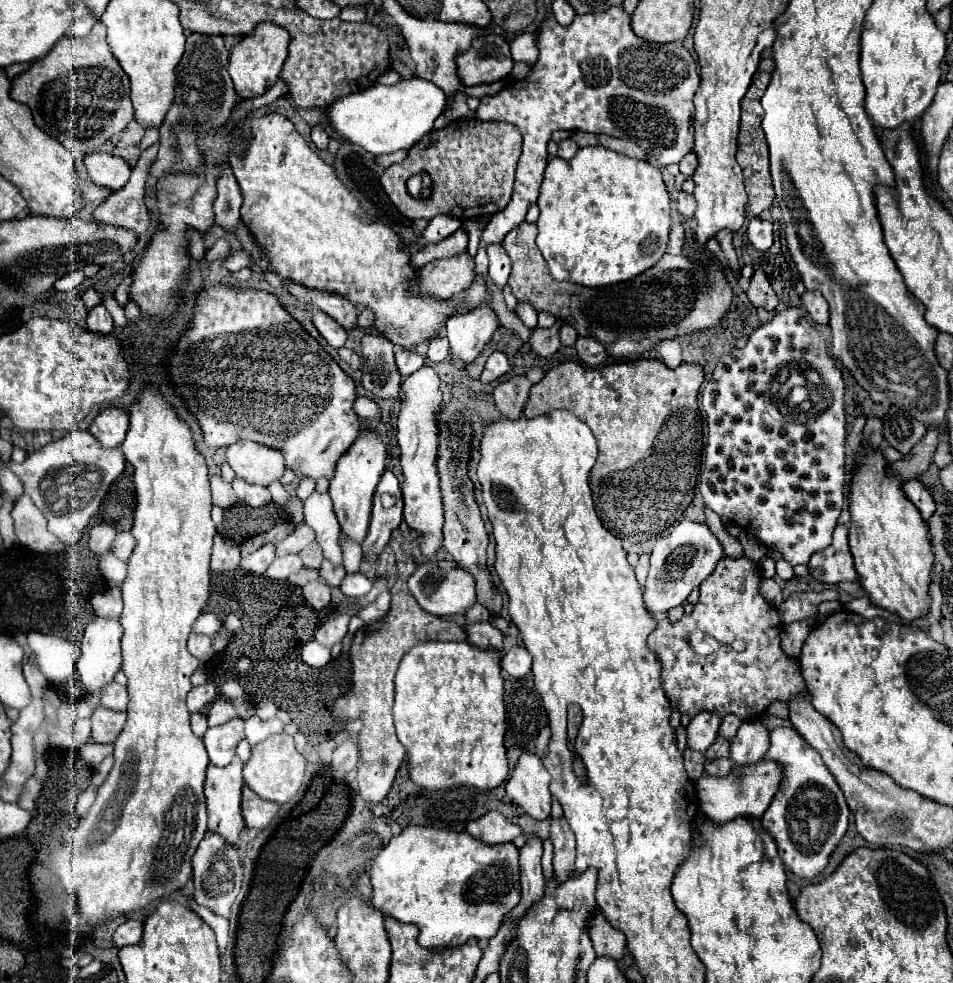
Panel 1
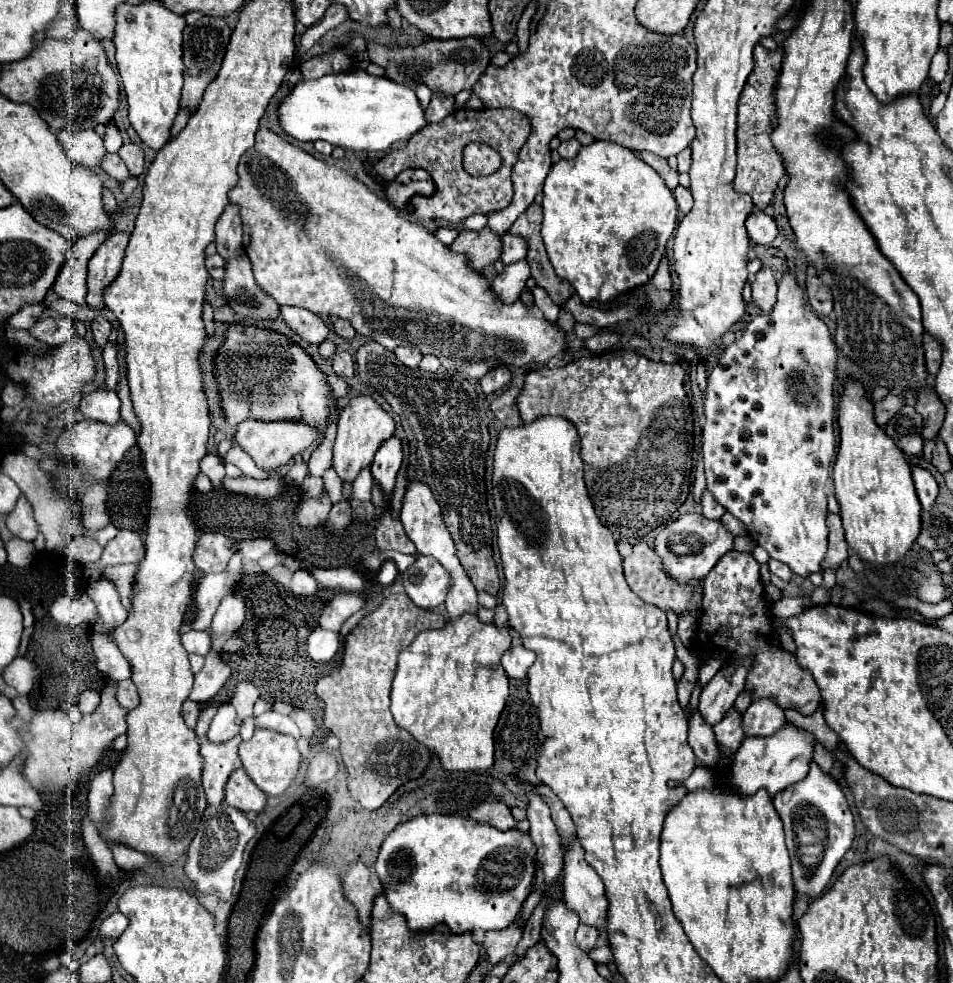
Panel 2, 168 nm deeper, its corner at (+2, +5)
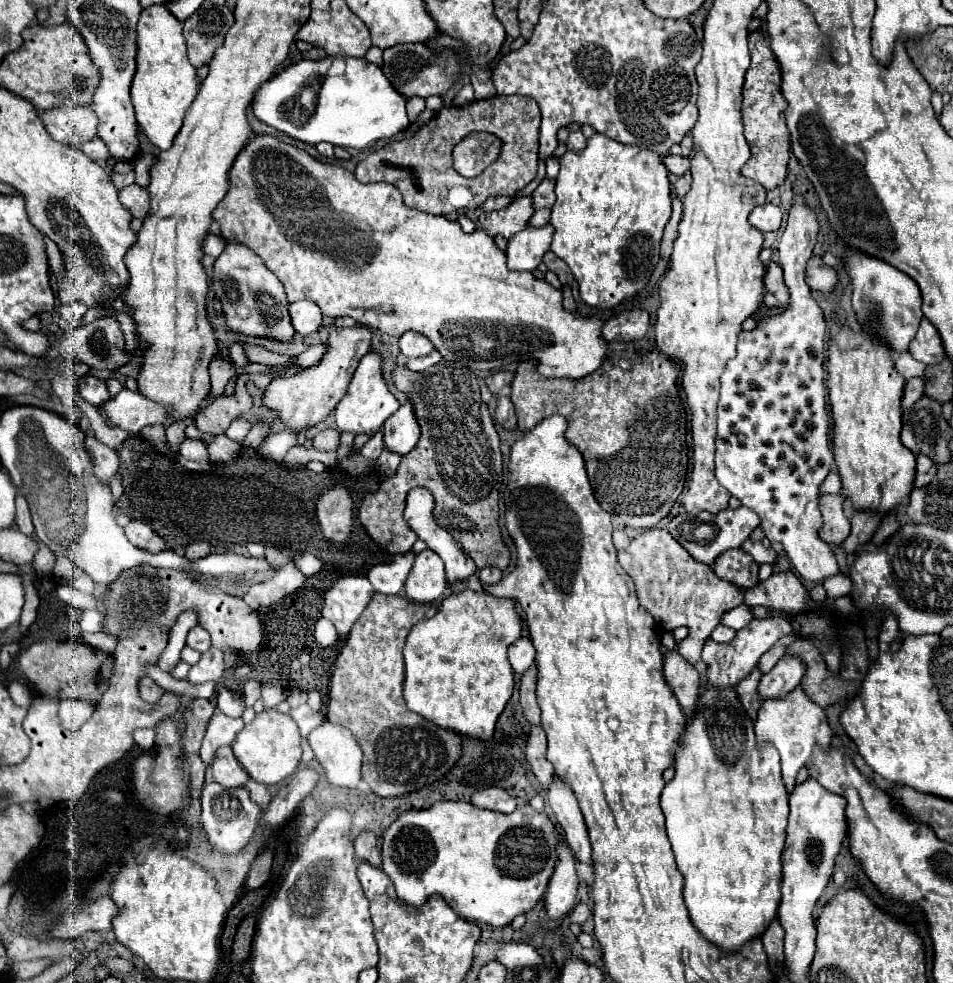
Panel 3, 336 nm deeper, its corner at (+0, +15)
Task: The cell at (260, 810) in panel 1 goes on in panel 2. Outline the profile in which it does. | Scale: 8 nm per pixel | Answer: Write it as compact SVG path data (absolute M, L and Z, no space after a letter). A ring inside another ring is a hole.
M243 768L233 770L225 784L225 804L235 806L245 812L261 812L265 808L267 796L247 778Z

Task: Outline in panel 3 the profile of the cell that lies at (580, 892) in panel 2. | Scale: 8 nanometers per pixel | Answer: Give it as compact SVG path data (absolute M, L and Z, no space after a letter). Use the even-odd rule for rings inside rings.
M557 776L553 786L549 788L549 806L551 812L557 820L557 824L561 826L565 840L569 842L575 860L585 862L589 868L593 868L593 858L591 858L591 844L589 844L589 836L587 836L587 828L583 822L583 814L579 810L577 798L573 796L573 792L569 790L569 786L565 786Z

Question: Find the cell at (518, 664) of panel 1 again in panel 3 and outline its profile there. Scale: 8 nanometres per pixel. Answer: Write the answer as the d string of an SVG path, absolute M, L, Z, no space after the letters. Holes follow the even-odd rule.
M521 636L519 640L515 640L509 646L509 662L511 662L513 670L519 674L523 674L535 662L535 648L529 638Z

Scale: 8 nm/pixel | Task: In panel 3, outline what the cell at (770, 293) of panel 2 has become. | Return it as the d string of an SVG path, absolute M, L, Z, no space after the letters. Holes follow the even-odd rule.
M769 262L767 270L765 270L765 290L771 292L779 300L779 304L783 304L783 306L787 304L789 296L787 296L787 288L783 284L783 270L777 262Z

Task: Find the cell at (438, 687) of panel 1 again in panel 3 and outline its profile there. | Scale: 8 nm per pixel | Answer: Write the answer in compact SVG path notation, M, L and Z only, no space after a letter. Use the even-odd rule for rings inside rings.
M465 590L443 600L439 612L415 624L407 636L403 698L409 710L439 728L473 740L491 740L495 722L513 694L507 646L521 636L515 602Z

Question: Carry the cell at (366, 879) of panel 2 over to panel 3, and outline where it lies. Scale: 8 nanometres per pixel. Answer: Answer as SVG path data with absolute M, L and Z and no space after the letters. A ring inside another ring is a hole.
M361 832L361 836L355 840L355 856L359 858L359 862L381 866L381 854L377 850L377 840L373 832Z

